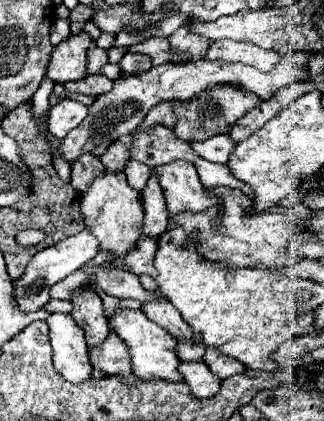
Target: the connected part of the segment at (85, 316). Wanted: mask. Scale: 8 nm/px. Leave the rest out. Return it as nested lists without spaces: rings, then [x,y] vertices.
[[[84,290],[84,294],[76,294],[76,298],[70,298],[70,302],[74,306],[70,316],[84,330],[88,348],[94,348],[104,342],[110,332],[110,326],[104,318],[100,296],[92,294],[92,290]]]

